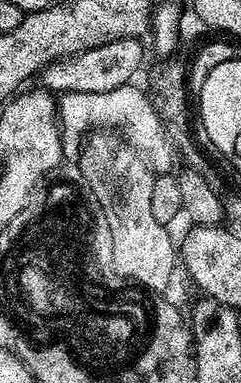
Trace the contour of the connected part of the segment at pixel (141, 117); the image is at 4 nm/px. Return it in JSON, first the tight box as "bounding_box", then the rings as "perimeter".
{"bounding_box":[57,83,181,174],"perimeter":[[[130,83],[106,93],[64,92],[57,101],[64,152],[76,152],[89,132],[118,131],[131,147],[146,157],[156,174],[176,174],[181,165],[179,152],[168,141],[165,127],[152,105],[150,94],[136,85]]]}

